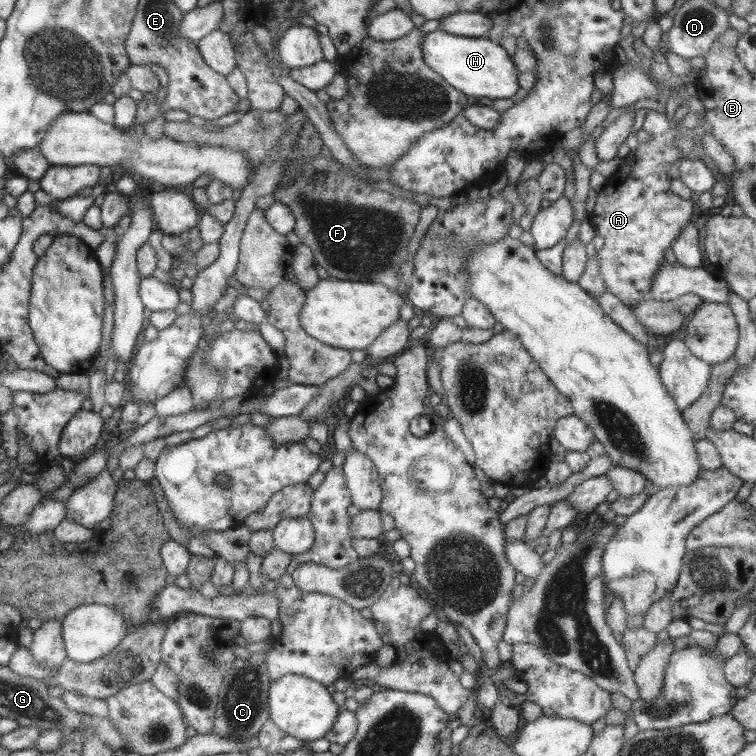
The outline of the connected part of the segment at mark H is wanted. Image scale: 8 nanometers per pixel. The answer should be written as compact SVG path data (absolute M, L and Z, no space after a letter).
M436 29L423 36L419 47L425 65L439 74L447 85L453 86L467 97L486 97L492 101L510 99L519 90L519 72L499 43L491 42L485 37L455 36Z

